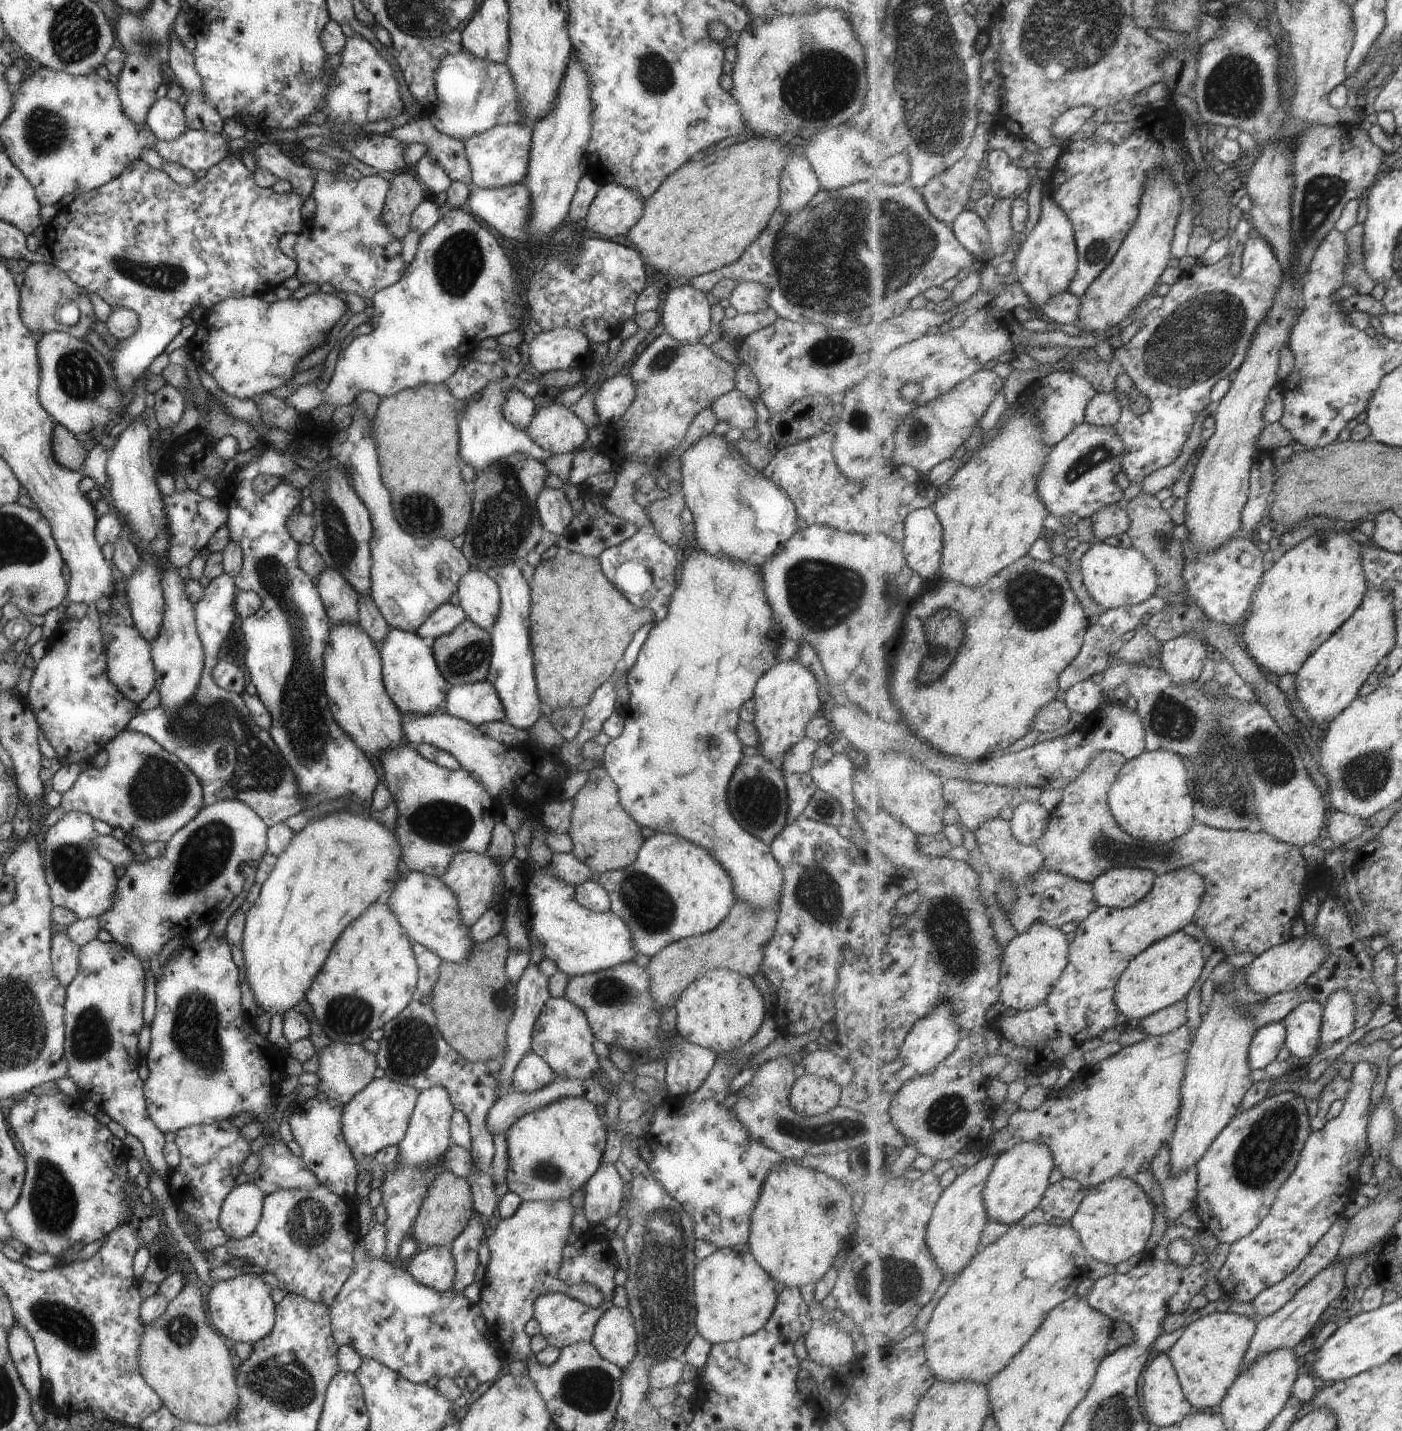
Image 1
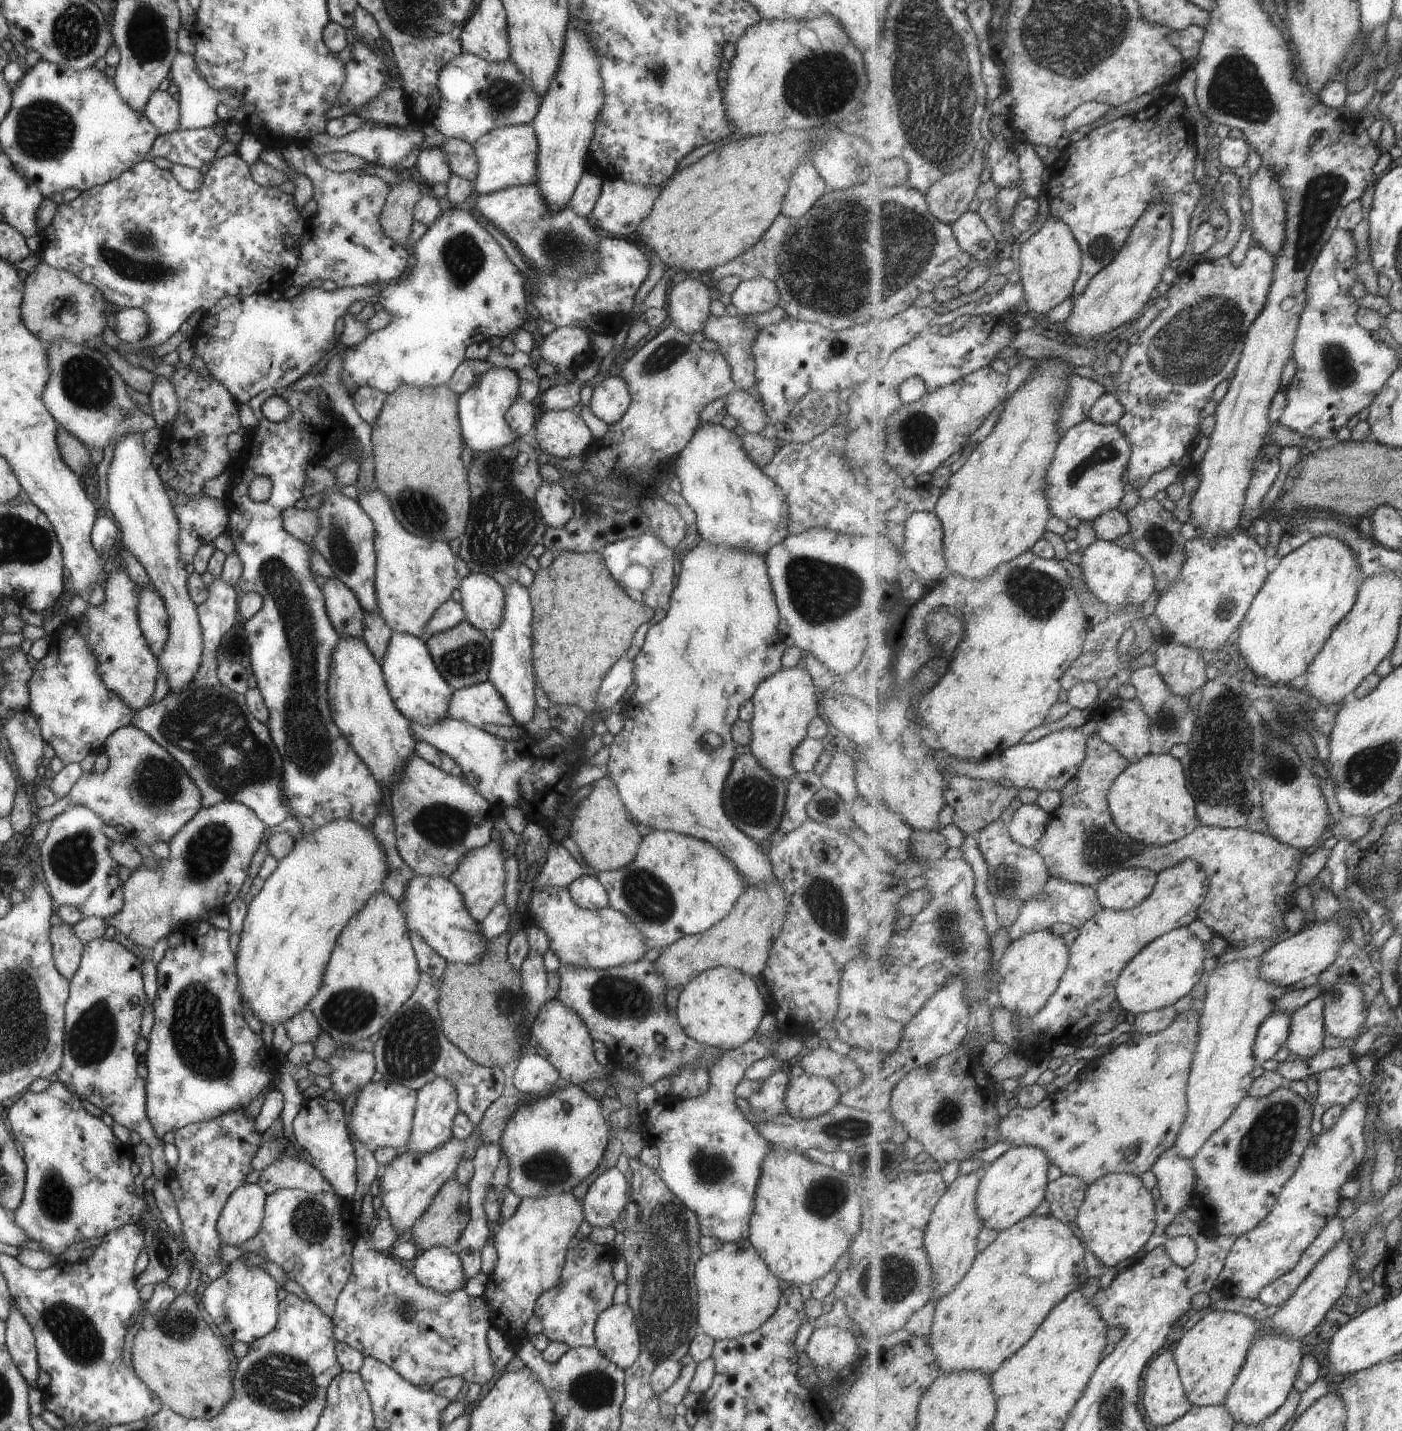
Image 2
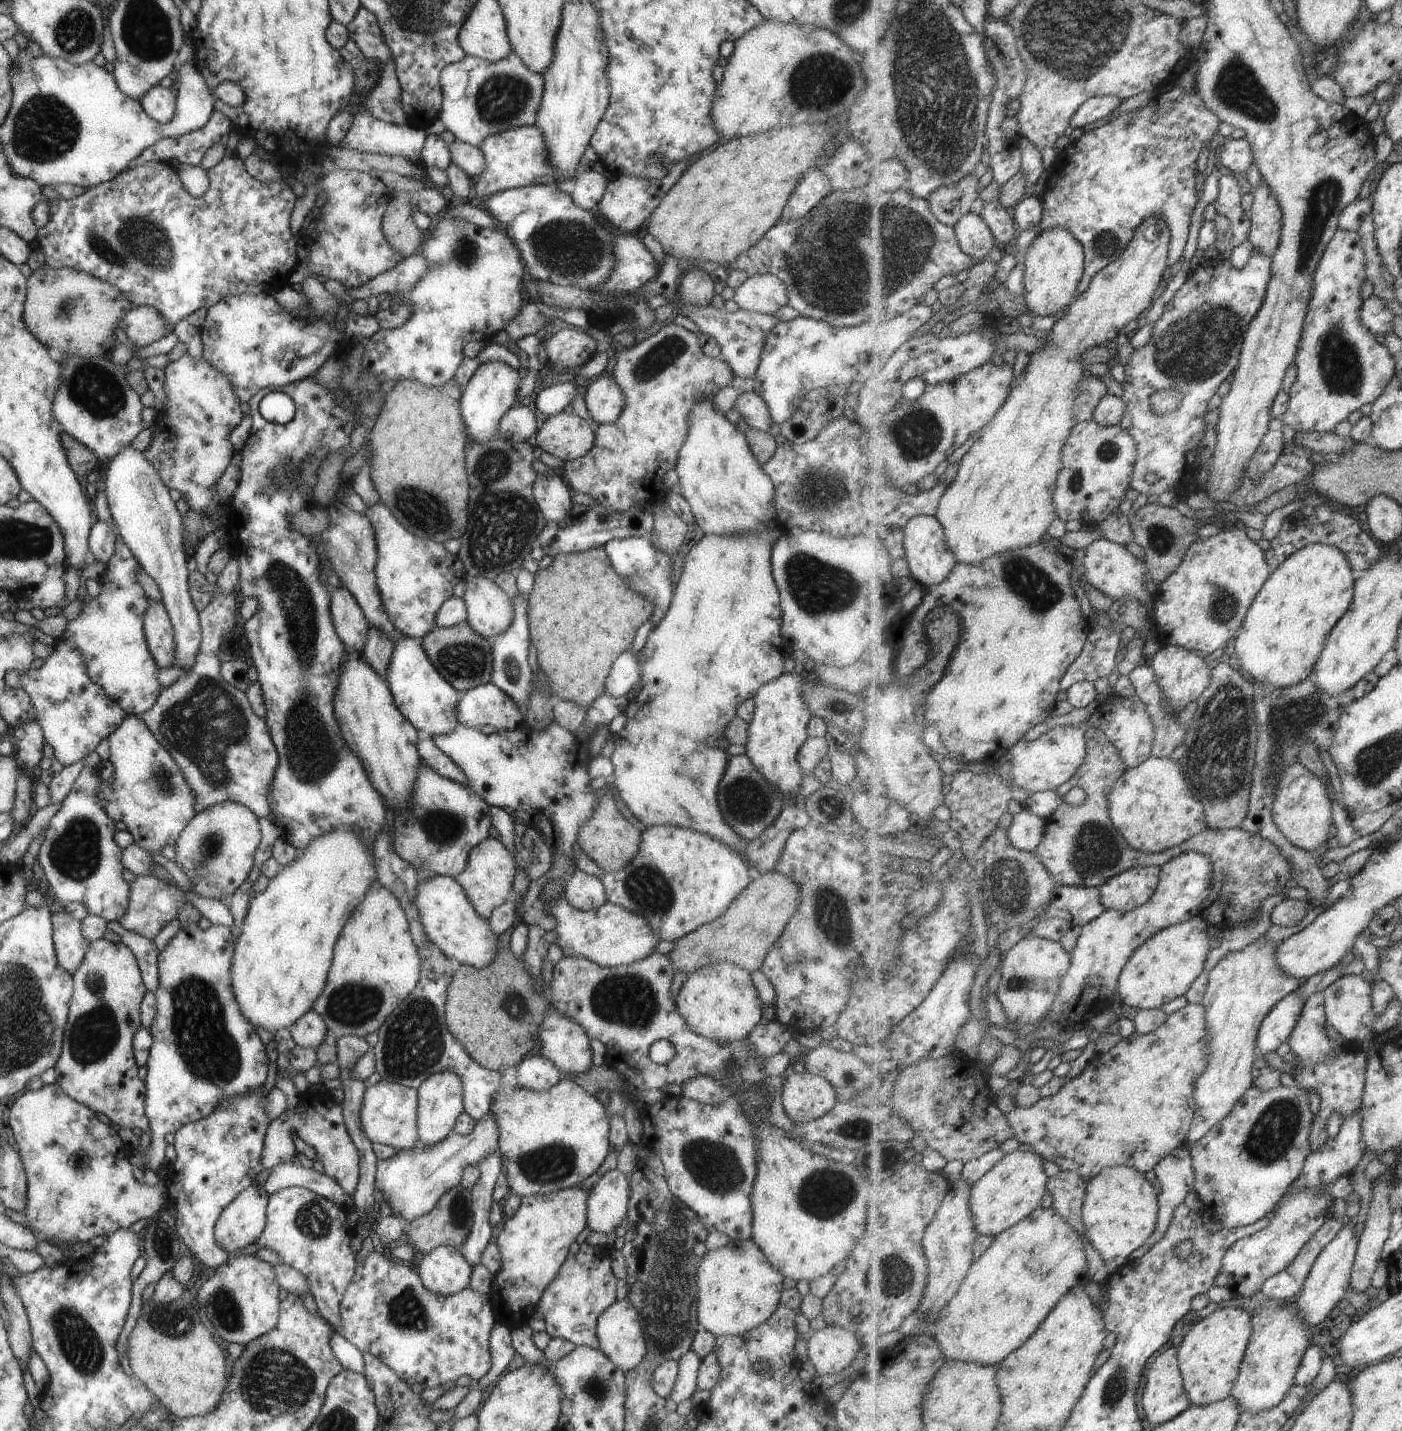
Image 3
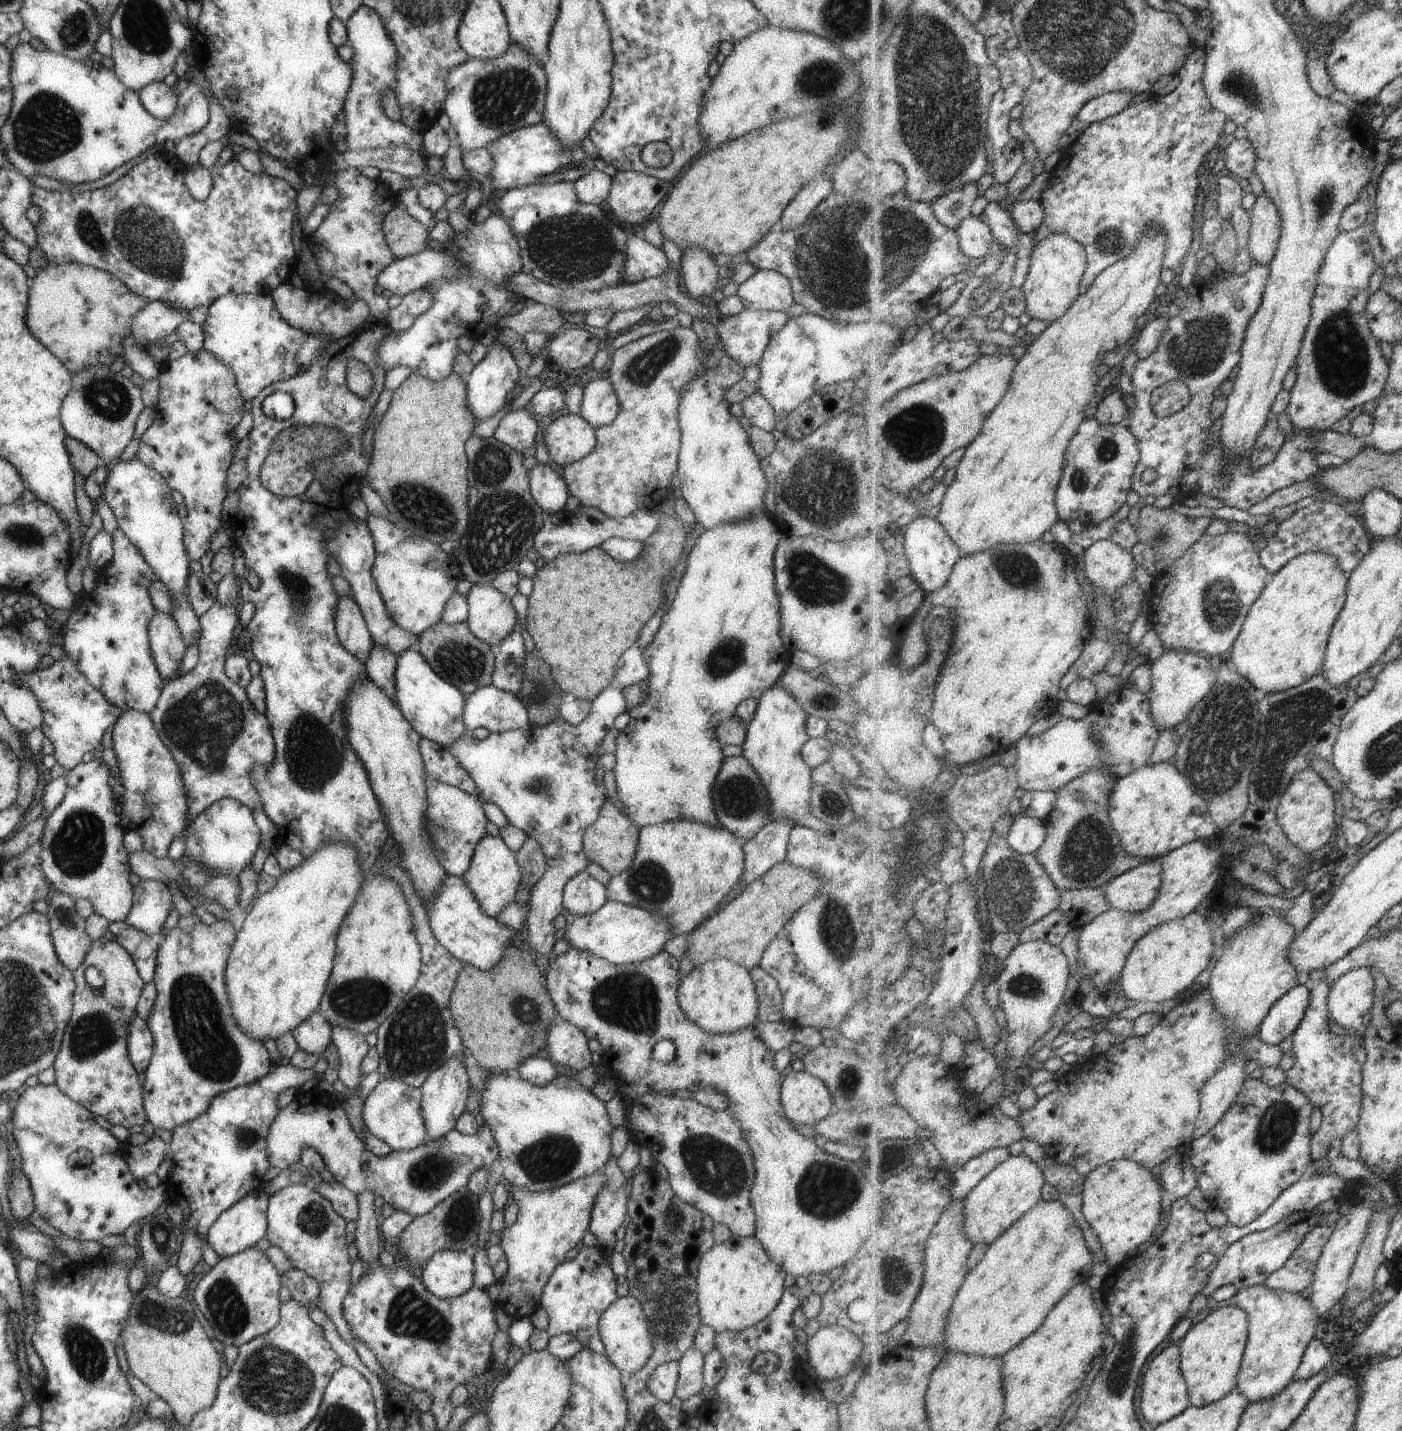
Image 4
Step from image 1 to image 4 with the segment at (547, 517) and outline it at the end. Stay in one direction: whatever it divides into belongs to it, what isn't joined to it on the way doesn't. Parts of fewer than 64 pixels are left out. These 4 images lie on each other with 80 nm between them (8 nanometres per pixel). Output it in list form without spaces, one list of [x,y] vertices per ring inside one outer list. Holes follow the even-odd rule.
[[[536,463],[528,470],[531,496],[544,515],[563,511],[569,493],[565,481],[547,464]]]

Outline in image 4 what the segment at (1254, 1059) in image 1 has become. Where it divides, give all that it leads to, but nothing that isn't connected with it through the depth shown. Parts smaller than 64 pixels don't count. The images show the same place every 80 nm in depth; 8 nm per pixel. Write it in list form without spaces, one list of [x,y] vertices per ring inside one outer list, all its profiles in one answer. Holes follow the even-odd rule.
[[[1309,983],[1293,987],[1272,1006],[1268,1016],[1260,1024],[1260,1037],[1270,1045],[1281,1044],[1285,1038],[1296,1033],[1311,1001]]]

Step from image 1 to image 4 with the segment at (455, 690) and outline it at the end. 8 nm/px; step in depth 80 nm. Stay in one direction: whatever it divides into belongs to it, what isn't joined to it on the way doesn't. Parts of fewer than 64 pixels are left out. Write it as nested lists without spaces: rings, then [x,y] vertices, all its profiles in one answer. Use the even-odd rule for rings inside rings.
[[[492,684],[479,687],[464,699],[462,721],[467,732],[485,728],[489,733],[502,733],[531,726],[519,699],[513,693],[496,689]]]

